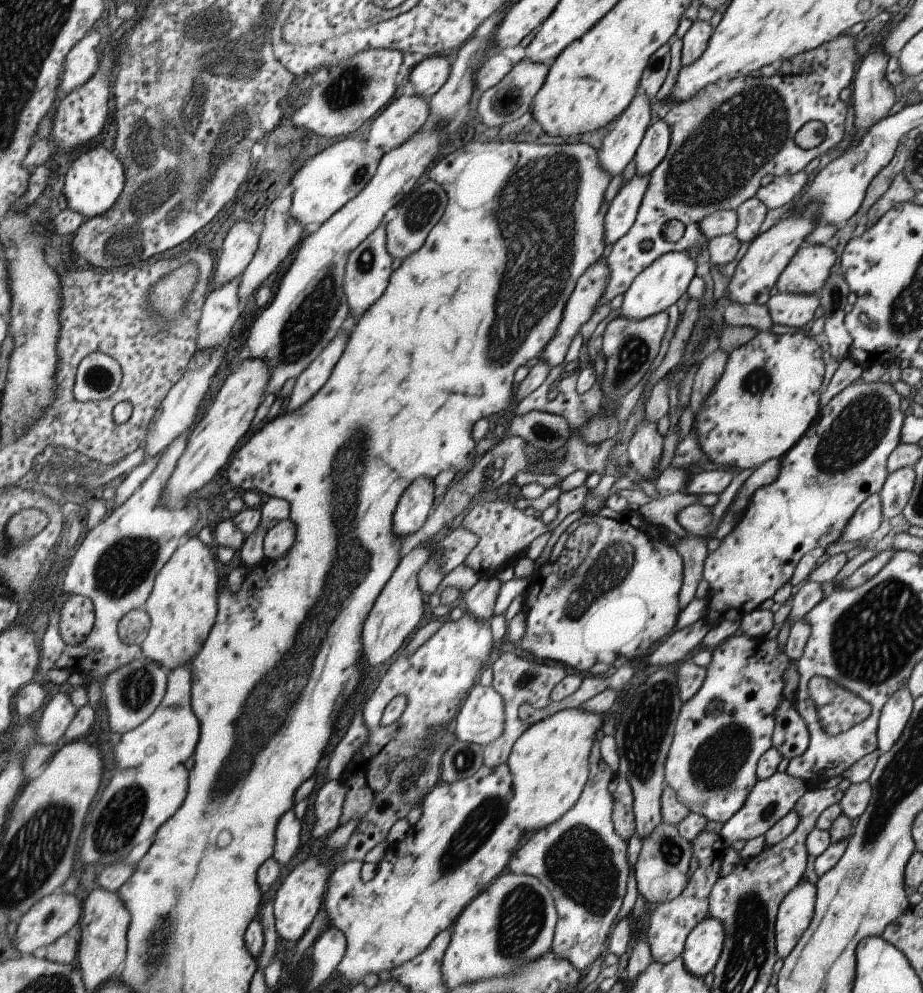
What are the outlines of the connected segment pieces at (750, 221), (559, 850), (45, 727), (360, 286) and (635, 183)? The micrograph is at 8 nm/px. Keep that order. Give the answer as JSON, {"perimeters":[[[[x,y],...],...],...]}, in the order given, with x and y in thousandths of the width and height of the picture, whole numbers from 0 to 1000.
{"perimeters":[[[[815,198],[807,201],[796,213],[798,216],[796,240],[802,246],[816,243],[821,238],[822,228],[831,218],[830,208],[819,198]]],[[[645,742],[638,755],[637,779],[632,797],[619,815],[603,828],[595,830],[593,834],[586,834],[572,842],[566,850],[560,853],[560,858],[553,863],[549,877],[554,880],[569,880],[582,884],[588,890],[600,907],[603,927],[598,944],[597,961],[601,965],[614,967],[625,979],[639,974],[649,963],[653,963],[658,955],[658,938],[664,931],[666,922],[674,910],[678,899],[678,887],[680,870],[678,864],[679,848],[666,840],[662,827],[664,804],[658,796],[658,791],[665,780],[651,764],[648,742]]],[[[62,698],[41,720],[42,747],[44,749],[64,749],[69,746],[70,737],[81,725],[86,713],[75,704],[75,699]]],[[[411,227],[385,250],[385,253],[379,255],[378,264],[375,266],[372,289],[375,307],[378,308],[378,317],[371,326],[371,332],[380,334],[389,324],[389,320],[398,314],[398,310],[402,310],[402,306],[406,306],[406,302],[410,302],[411,298],[415,296],[425,274],[424,264],[425,260],[417,252],[416,228]]],[[[684,177],[659,205],[653,217],[653,248],[666,246],[686,227],[703,177]]]]}

